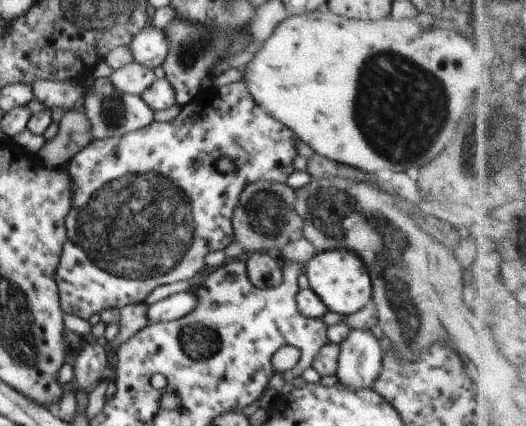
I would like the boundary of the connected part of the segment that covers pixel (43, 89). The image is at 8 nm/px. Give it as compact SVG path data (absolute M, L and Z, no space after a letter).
M39 80L32 84L33 95L51 112L75 108L77 100L84 96L84 89L84 85L73 81Z

